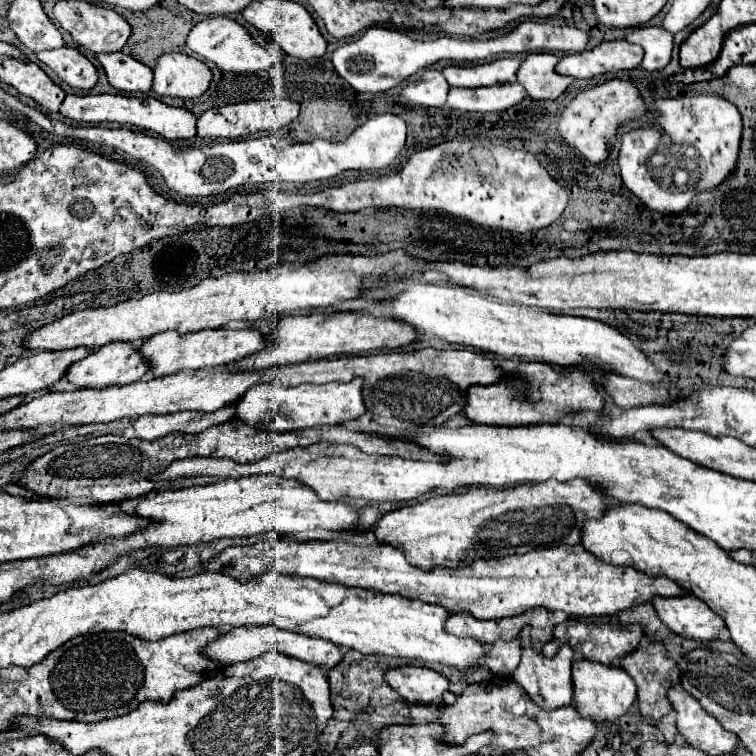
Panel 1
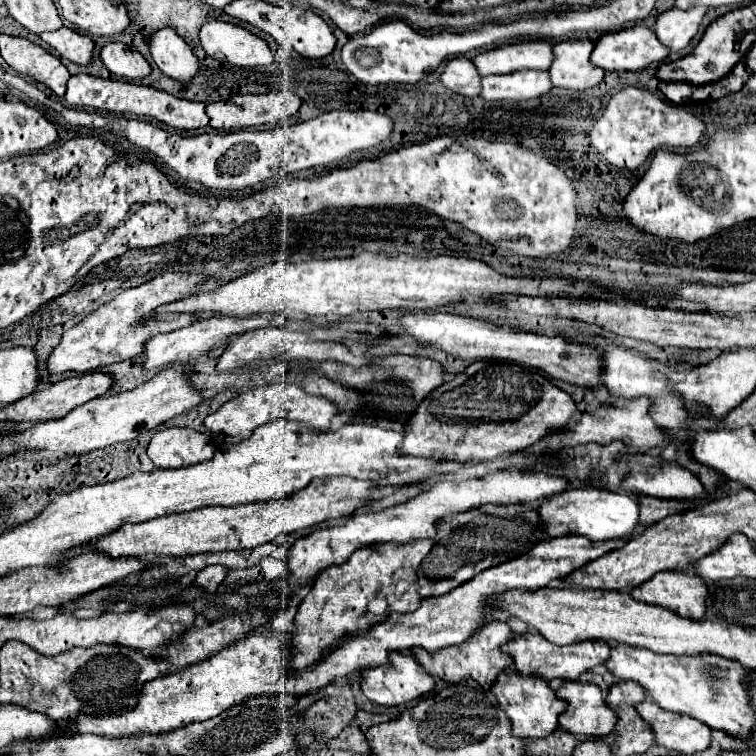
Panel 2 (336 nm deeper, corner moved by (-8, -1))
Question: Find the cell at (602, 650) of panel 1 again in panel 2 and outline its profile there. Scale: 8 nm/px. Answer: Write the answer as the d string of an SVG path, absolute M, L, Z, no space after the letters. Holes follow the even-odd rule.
M538 633L518 635L512 641L504 643L502 651L514 659L514 669L518 675L524 675L524 677L536 675L546 681L550 681L550 679L576 681L580 673L584 673L596 665L602 665L610 655L608 645L602 641L580 641L580 643L560 647L560 645L550 645L550 641L546 641L544 637L538 637Z

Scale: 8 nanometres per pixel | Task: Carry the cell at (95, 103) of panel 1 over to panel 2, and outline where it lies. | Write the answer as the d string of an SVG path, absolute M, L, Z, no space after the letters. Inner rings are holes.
M72 75L68 79L68 91L66 91L66 101L74 107L90 107L90 109L100 109L100 111L114 111L114 113L134 113L134 115L144 115L144 117L154 117L168 127L174 129L200 129L208 125L208 115L204 111L204 103L194 103L186 99L178 99L166 91L154 89L154 87L144 87L144 85L134 85L128 81L112 81L112 79L102 79L102 77L92 77L92 75Z

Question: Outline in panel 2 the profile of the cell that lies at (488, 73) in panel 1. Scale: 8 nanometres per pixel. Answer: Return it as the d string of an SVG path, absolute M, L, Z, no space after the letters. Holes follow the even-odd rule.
M526 41L502 45L474 57L474 65L480 75L504 75L518 69L542 69L546 71L554 61L552 43Z

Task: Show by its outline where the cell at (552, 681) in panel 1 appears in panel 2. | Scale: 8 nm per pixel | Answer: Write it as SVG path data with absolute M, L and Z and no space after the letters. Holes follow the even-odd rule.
M502 673L496 683L490 687L494 697L498 699L500 709L512 723L512 735L518 739L542 739L558 729L558 717L566 711L566 703L562 703L556 693L548 687L548 683L540 677L518 677L516 673Z

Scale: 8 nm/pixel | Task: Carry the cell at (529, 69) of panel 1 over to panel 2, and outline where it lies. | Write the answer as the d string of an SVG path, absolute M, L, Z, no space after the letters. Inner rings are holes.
M568 39L554 45L554 63L550 77L554 87L566 87L584 91L598 85L604 79L604 69L592 65L590 53L594 49L592 39Z

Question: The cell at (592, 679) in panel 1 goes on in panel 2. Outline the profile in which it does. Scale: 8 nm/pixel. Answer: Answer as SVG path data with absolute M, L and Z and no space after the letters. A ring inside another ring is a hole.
M570 681L564 683L556 695L566 701L566 711L558 717L558 727L562 731L582 737L606 737L614 731L614 713L606 709L598 685Z

